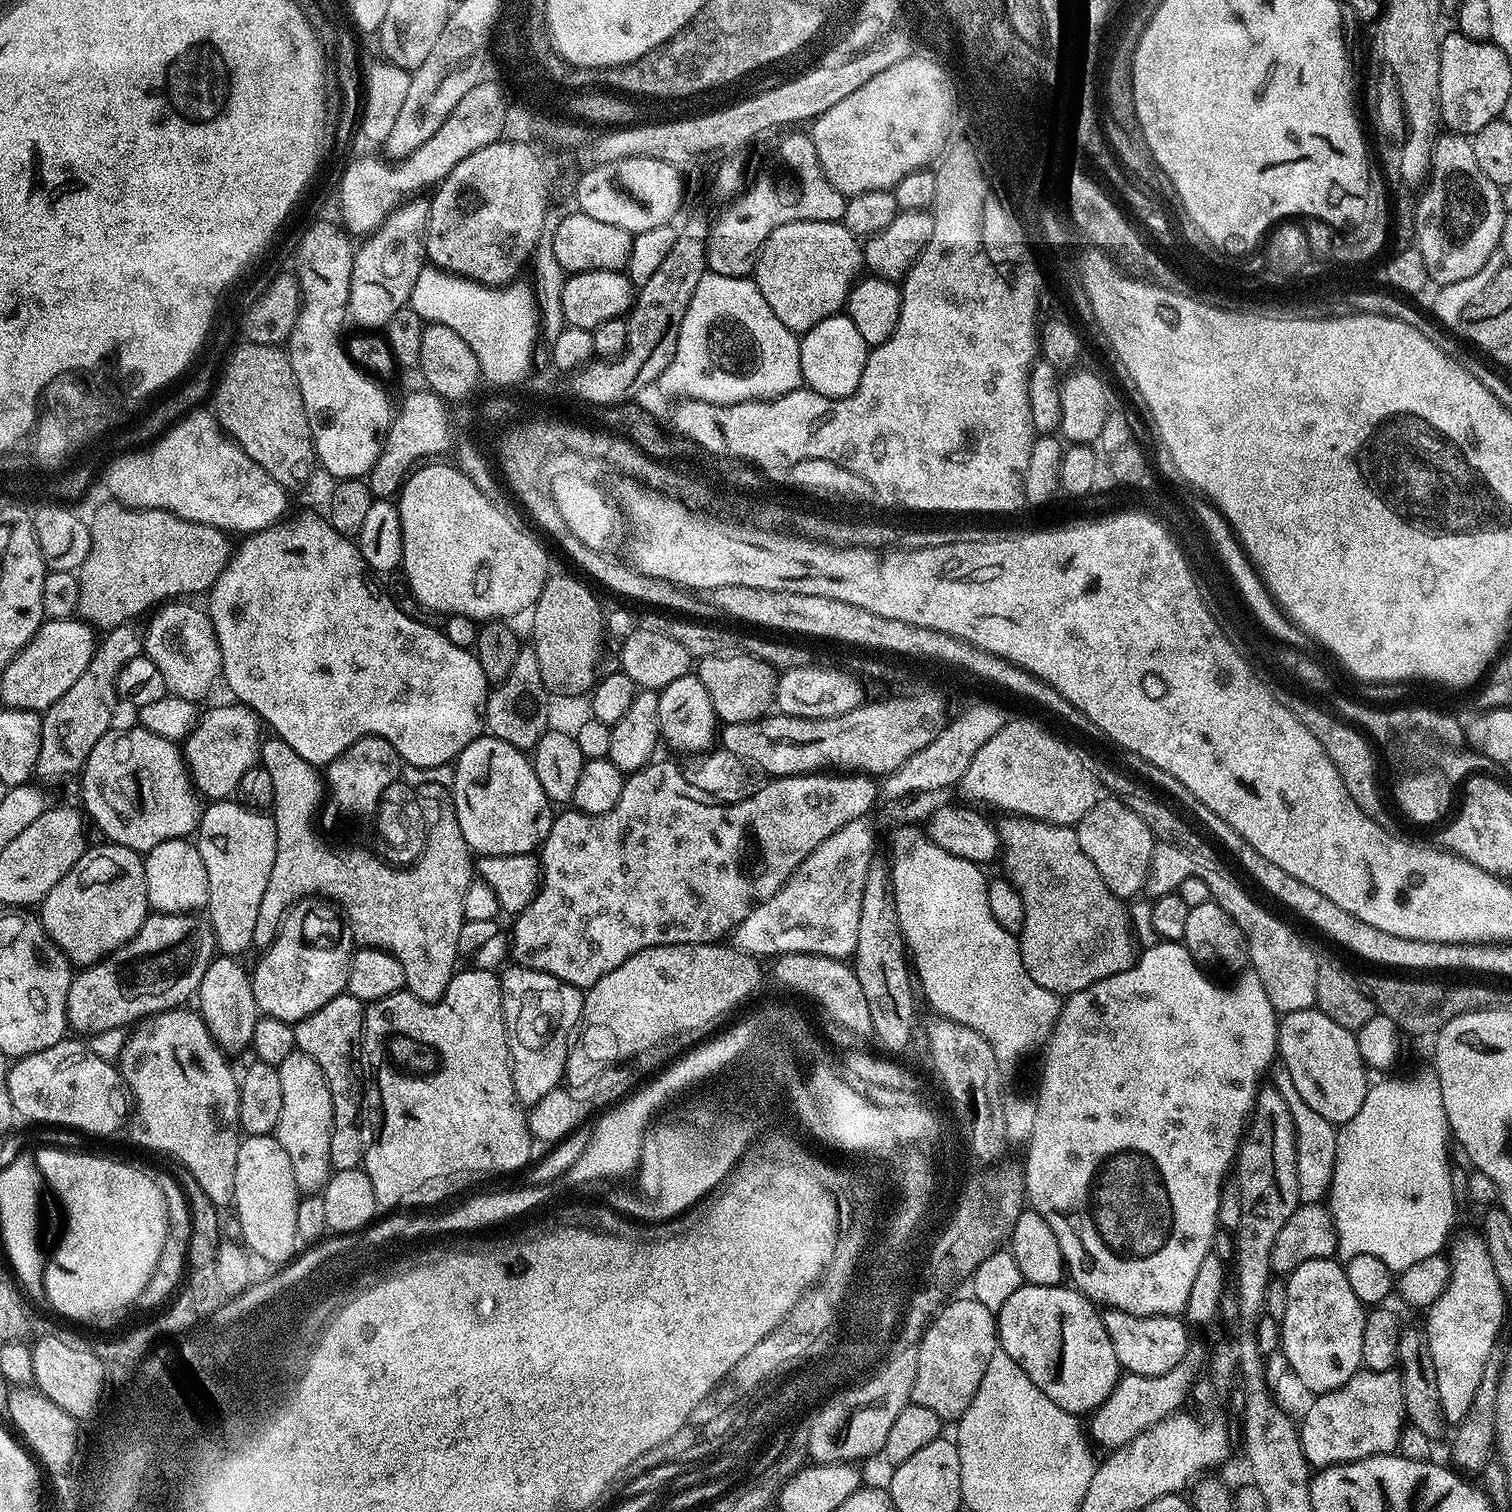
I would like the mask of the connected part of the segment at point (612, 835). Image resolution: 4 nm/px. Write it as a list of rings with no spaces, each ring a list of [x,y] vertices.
[[[664,760],[661,764],[656,763],[657,762],[649,762],[645,768],[638,769],[637,772],[631,773],[631,775],[625,779],[624,785],[622,786],[622,794],[618,794],[618,802],[614,802],[614,810],[606,810],[606,814],[598,814],[597,816],[587,816],[586,813],[575,810],[564,810],[568,812],[562,813],[561,816],[559,813],[559,815],[553,819],[550,830],[548,831],[548,837],[545,838],[544,843],[538,852],[538,859],[542,869],[540,889],[536,892],[536,897],[525,906],[524,911],[521,912],[519,916],[515,917],[513,924],[516,925],[513,926],[512,932],[510,931],[510,956],[519,967],[533,968],[539,972],[545,972],[554,978],[558,978],[562,982],[574,985],[574,987],[578,989],[587,990],[594,986],[594,982],[598,982],[598,978],[602,978],[606,974],[610,974],[610,970],[622,966],[622,962],[626,962],[626,958],[630,958],[634,954],[638,954],[647,948],[666,946],[667,944],[715,944],[723,941],[725,939],[724,935],[726,935],[727,932],[729,935],[729,933],[736,929],[736,927],[748,917],[752,912],[752,909],[755,908],[761,900],[770,899],[772,895],[792,877],[792,873],[795,872],[797,866],[799,866],[799,864],[801,864],[801,862],[804,861],[804,859],[806,859],[806,857],[808,857],[819,844],[821,844],[826,838],[830,838],[830,834],[834,834],[839,828],[846,826],[846,822],[857,819],[858,812],[856,812],[856,796],[875,797],[878,792],[877,781],[863,774],[809,774],[807,776],[782,776],[769,779],[752,795],[746,797],[742,801],[736,802],[735,804],[709,802],[704,798],[695,800],[694,797],[687,796],[687,794],[684,793],[684,776],[674,765],[671,764],[670,761]]]

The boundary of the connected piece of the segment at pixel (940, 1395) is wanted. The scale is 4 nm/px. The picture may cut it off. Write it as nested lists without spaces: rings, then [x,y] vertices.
[[[964,1294],[961,1300],[956,1299],[949,1299],[932,1316],[931,1323],[914,1348],[916,1373],[911,1403],[934,1410],[934,1414],[938,1414],[941,1422],[959,1421],[960,1416],[970,1406],[970,1402],[974,1402],[974,1394],[978,1394],[978,1386],[982,1383],[982,1374],[986,1374],[986,1366],[990,1363],[990,1357],[998,1351],[996,1313],[986,1310],[986,1306],[982,1306],[982,1302],[973,1300],[971,1295]]]

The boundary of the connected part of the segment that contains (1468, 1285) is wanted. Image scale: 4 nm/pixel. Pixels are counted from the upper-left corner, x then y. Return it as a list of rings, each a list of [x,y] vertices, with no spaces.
[[[1468,1232],[1465,1236],[1458,1236],[1451,1241],[1446,1252],[1448,1285],[1427,1309],[1428,1321],[1422,1327],[1434,1362],[1434,1378],[1438,1378],[1442,1414],[1452,1426],[1466,1418],[1466,1410],[1470,1410],[1470,1402],[1474,1402],[1482,1374],[1493,1359],[1492,1351],[1496,1348],[1496,1335],[1504,1324],[1506,1307],[1504,1291],[1498,1274],[1494,1274],[1494,1262],[1483,1235]]]

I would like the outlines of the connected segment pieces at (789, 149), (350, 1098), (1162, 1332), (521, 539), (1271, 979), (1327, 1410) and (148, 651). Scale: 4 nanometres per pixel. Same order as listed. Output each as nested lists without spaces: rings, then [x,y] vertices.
[[[807,135],[804,136],[788,136],[784,141],[780,140],[778,147],[781,148],[782,154],[786,160],[790,160],[790,164],[794,164],[794,170],[796,170],[796,182],[794,182],[794,194],[802,196],[804,202],[808,202],[808,194],[810,192],[818,192],[816,198],[812,198],[812,208],[818,206],[818,212],[814,210],[806,210],[802,212],[802,200],[800,200],[800,208],[794,208],[794,212],[788,210],[788,214],[774,214],[774,218],[770,220],[734,220],[732,216],[720,216],[717,217],[717,222],[711,225],[708,234],[708,271],[714,274],[722,274],[723,276],[748,276],[749,273],[755,269],[756,266],[756,255],[759,254],[761,246],[766,242],[766,238],[776,229],[778,226],[786,226],[790,222],[802,222],[802,214],[812,214],[812,222],[826,222],[827,220],[839,221],[842,214],[844,213],[844,206],[846,198],[840,192],[835,192],[833,188],[828,185],[825,180],[823,173],[820,171],[820,166],[816,162],[816,151],[812,145],[811,139]]]
[[[341,994],[330,998],[322,1010],[314,1010],[314,1014],[297,1020],[294,1025],[297,1049],[310,1054],[314,1062],[318,1062],[326,1078],[326,1086],[330,1086],[330,1102],[334,1106],[330,1162],[337,1172],[359,1168],[364,1163],[366,1139],[360,1133],[359,1120],[360,1111],[364,1108],[364,1076],[366,1080],[366,1064],[362,1059],[365,1007],[365,1001]]]
[[[1108,1310],[1103,1317],[1106,1334],[1110,1334],[1110,1346],[1114,1346],[1114,1358],[1118,1358],[1125,1373],[1149,1378],[1161,1376],[1166,1370],[1174,1370],[1188,1353],[1189,1325],[1180,1316],[1135,1316]]]
[[[428,462],[425,468],[417,467],[405,479],[402,491],[398,496],[398,507],[400,509],[400,521],[402,522],[402,534],[404,535],[404,559],[402,561],[402,573],[408,579],[408,588],[416,595],[416,600],[424,608],[429,608],[432,612],[444,612],[445,617],[465,616],[477,622],[508,622],[511,616],[520,616],[529,611],[536,599],[540,597],[540,592],[544,588],[544,581],[550,575],[548,569],[548,556],[544,553],[544,548],[528,532],[523,532],[514,521],[508,516],[503,516],[499,512],[497,505],[488,500],[479,492],[478,487],[474,486],[467,478],[467,474],[459,467],[448,464],[434,464],[438,462]]]
[[[1156,842],[1148,856],[1148,866],[1144,869],[1142,888],[1145,893],[1149,892],[1149,897],[1155,898],[1173,895],[1180,884],[1191,876],[1206,882],[1212,901],[1222,906],[1222,910],[1226,910],[1234,922],[1238,922],[1248,943],[1251,971],[1258,974],[1262,990],[1266,990],[1266,998],[1274,1011],[1283,1014],[1313,1007],[1316,1003],[1320,964],[1315,954],[1308,949],[1307,942],[1290,925],[1283,924],[1274,913],[1267,912],[1254,897],[1248,896],[1247,890],[1230,873],[1213,866],[1213,863],[1196,859],[1186,850],[1178,850],[1178,846]]]
[[[1399,1371],[1355,1372],[1340,1388],[1321,1392],[1314,1406],[1299,1417],[1298,1431],[1304,1456],[1313,1469],[1367,1456],[1386,1456],[1397,1451],[1400,1431],[1406,1426],[1404,1395]]]
[[[168,602],[155,613],[157,616],[144,632],[143,655],[158,666],[158,674],[162,674],[165,689],[171,695],[200,702],[212,683],[221,679],[220,647],[207,611],[199,612],[188,603],[192,602]]]

